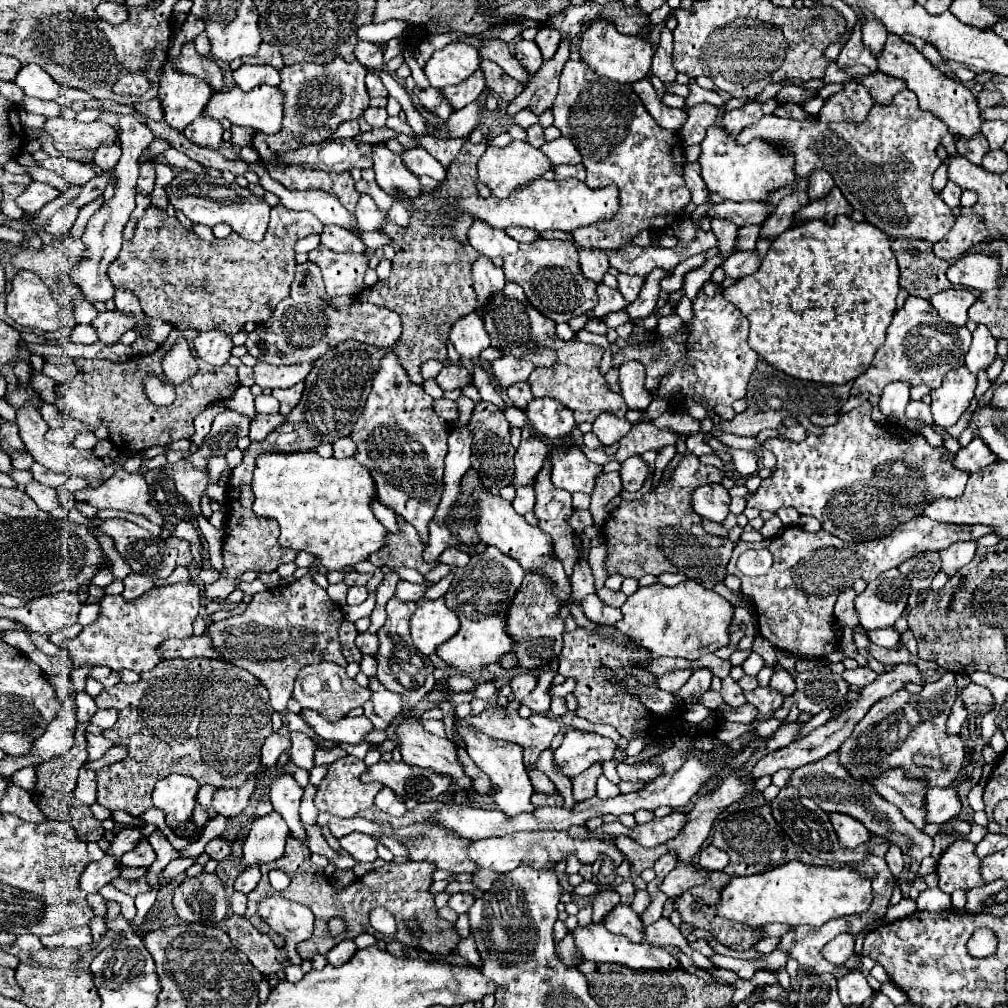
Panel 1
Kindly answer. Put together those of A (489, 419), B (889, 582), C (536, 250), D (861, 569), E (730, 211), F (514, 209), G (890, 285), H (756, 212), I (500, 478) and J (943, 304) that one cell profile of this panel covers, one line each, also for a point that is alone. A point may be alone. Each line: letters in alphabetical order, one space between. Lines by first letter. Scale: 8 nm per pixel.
A I
B
C
D
E H
F
G
J

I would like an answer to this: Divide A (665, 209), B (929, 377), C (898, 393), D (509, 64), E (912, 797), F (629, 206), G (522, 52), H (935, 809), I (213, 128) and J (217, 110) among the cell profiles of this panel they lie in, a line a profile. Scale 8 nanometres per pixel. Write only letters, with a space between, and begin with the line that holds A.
A F
B
C
D
E
G
H
I
J

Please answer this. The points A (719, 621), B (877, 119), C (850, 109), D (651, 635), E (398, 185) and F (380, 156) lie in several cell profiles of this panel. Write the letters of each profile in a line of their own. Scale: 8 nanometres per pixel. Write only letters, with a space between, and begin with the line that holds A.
A D
B
C
E F

